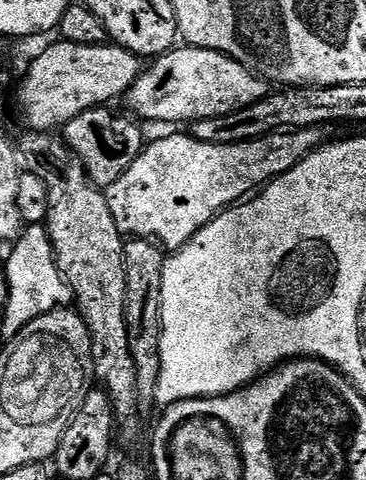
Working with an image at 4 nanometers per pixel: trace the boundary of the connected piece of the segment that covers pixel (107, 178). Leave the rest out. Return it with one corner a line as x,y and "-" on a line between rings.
110,107
89,109
76,115
76,119
72,119
64,127
67,141
65,144
70,144
79,153
77,156
89,180
99,187
108,187
116,183
116,179
120,179
120,175
128,171
128,167
140,156
144,148
141,129
143,126
133,116
125,112
113,113
112,110

